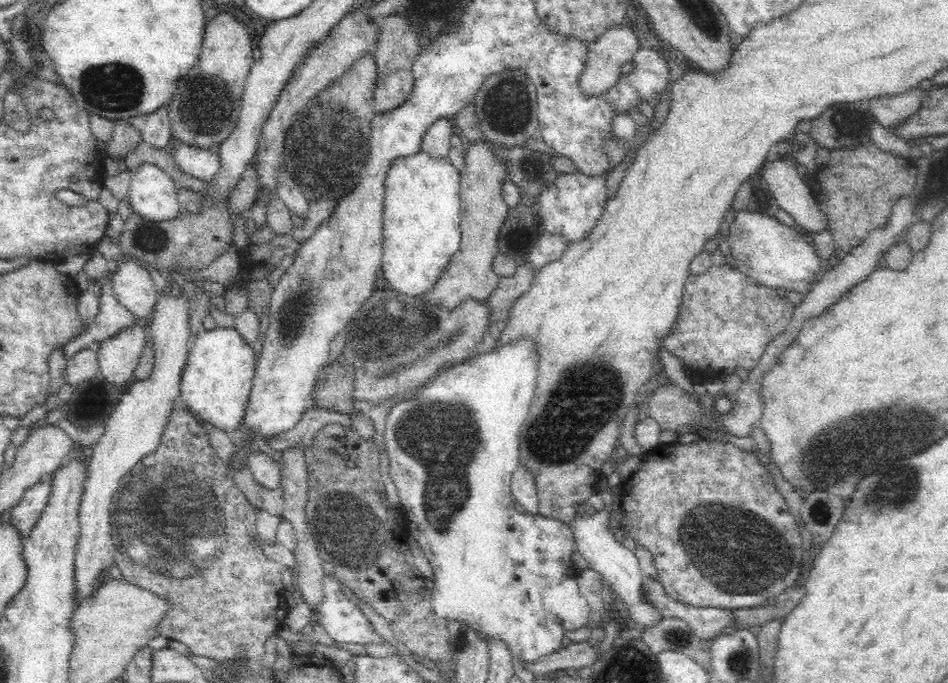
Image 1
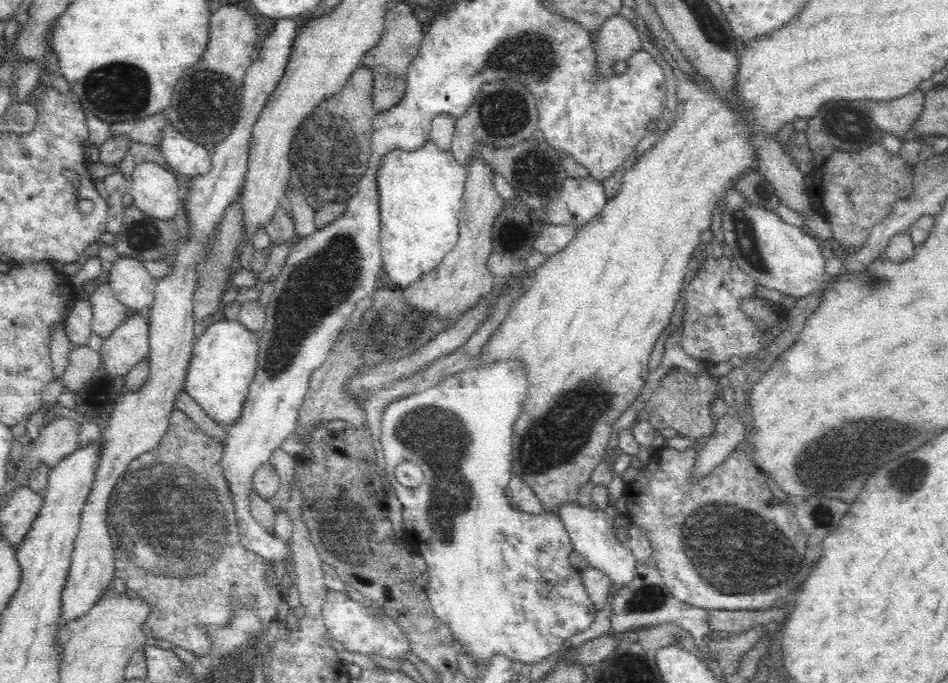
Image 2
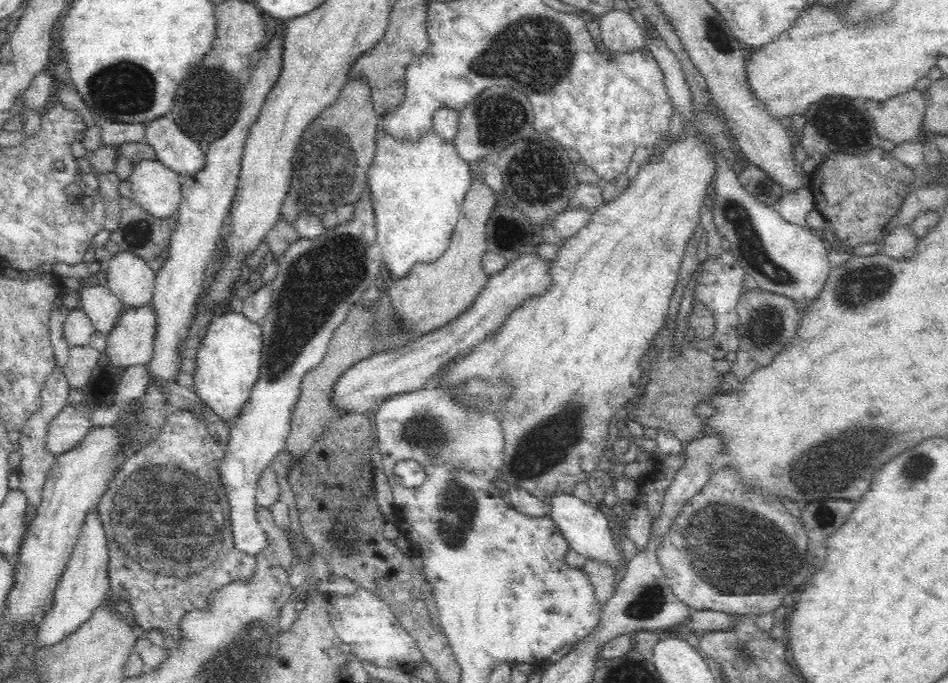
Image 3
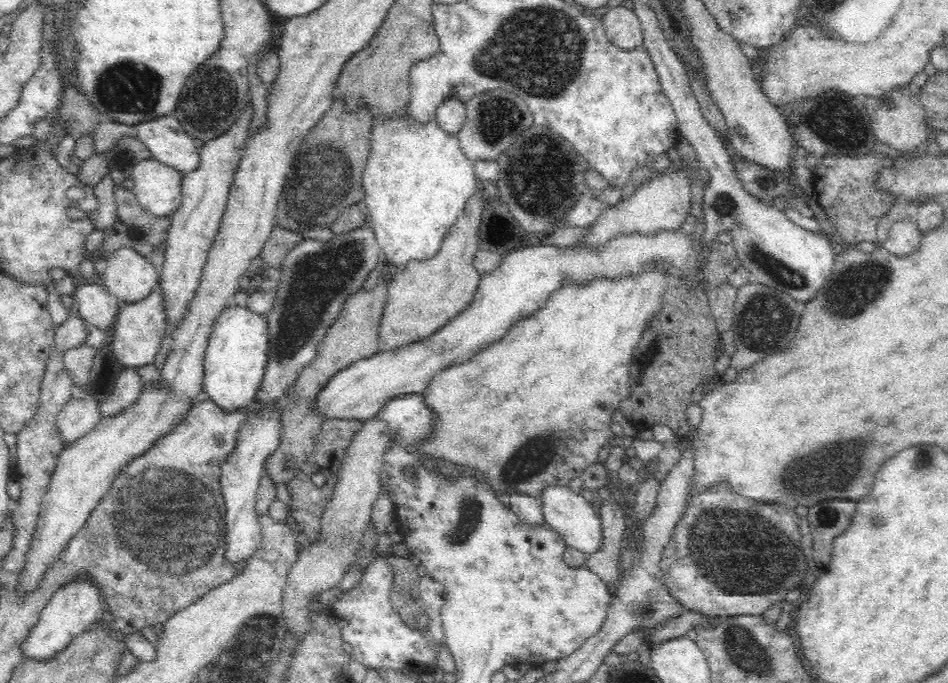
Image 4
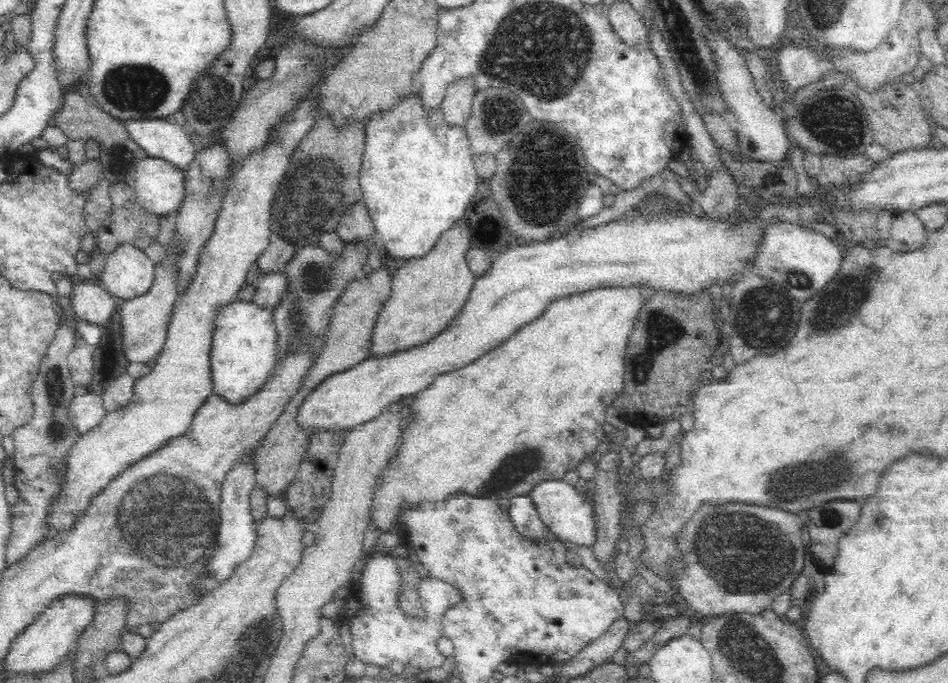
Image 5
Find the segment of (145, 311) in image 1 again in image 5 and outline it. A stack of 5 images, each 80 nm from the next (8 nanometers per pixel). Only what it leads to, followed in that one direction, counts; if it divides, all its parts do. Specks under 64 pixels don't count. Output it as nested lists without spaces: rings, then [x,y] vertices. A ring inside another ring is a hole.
[[[121,242],[106,254],[101,284],[113,297],[133,298],[148,291],[154,281],[154,261],[133,242]]]

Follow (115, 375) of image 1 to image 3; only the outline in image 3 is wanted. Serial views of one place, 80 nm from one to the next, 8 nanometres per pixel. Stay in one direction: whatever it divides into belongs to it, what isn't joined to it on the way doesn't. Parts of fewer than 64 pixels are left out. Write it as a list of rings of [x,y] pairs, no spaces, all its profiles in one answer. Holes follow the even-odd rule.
[[[154,298],[145,304],[130,306],[119,315],[115,326],[107,335],[107,355],[110,363],[119,367],[147,366],[156,354],[156,337],[160,329],[160,317],[156,313]]]

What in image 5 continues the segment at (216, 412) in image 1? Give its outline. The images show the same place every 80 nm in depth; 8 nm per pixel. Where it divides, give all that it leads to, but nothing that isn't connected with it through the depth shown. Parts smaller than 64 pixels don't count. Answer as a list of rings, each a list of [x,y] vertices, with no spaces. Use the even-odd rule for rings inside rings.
[[[236,298],[220,306],[214,320],[211,367],[215,392],[238,402],[256,392],[267,381],[280,358],[276,308]]]

